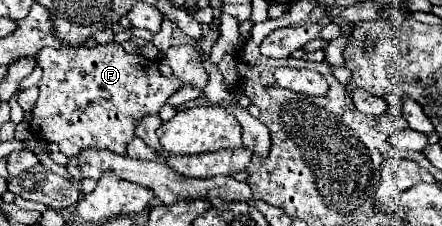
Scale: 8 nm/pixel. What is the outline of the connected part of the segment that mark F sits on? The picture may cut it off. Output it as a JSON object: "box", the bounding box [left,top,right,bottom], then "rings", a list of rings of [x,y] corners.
{"box":[32,43,182,157],"rings":[[[108,43],[108,45],[94,45],[94,47],[44,47],[38,55],[38,65],[42,67],[42,79],[38,81],[40,97],[32,109],[32,121],[34,127],[32,133],[38,139],[52,141],[58,145],[58,149],[66,155],[72,157],[76,149],[108,149],[112,153],[124,155],[124,145],[132,141],[134,135],[134,125],[140,117],[152,113],[156,115],[162,105],[172,97],[180,87],[182,81],[178,77],[164,77],[158,71],[156,61],[144,59],[142,55],[128,55],[118,43]]]}

